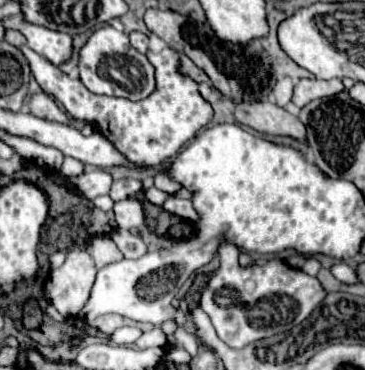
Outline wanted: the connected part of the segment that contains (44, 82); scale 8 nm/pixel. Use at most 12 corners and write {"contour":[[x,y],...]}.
{"contour":[[29,46],[45,94],[135,164],[175,156],[213,118],[179,52],[147,52],[149,98],[93,94]]}

